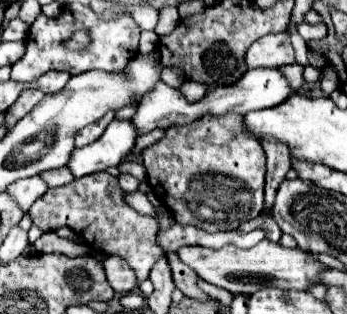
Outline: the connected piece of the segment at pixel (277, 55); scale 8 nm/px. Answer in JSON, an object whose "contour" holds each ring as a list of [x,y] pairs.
{"contour":[[[285,31],[261,37],[247,51],[249,67],[281,67],[291,63],[295,63],[295,51]]]}

